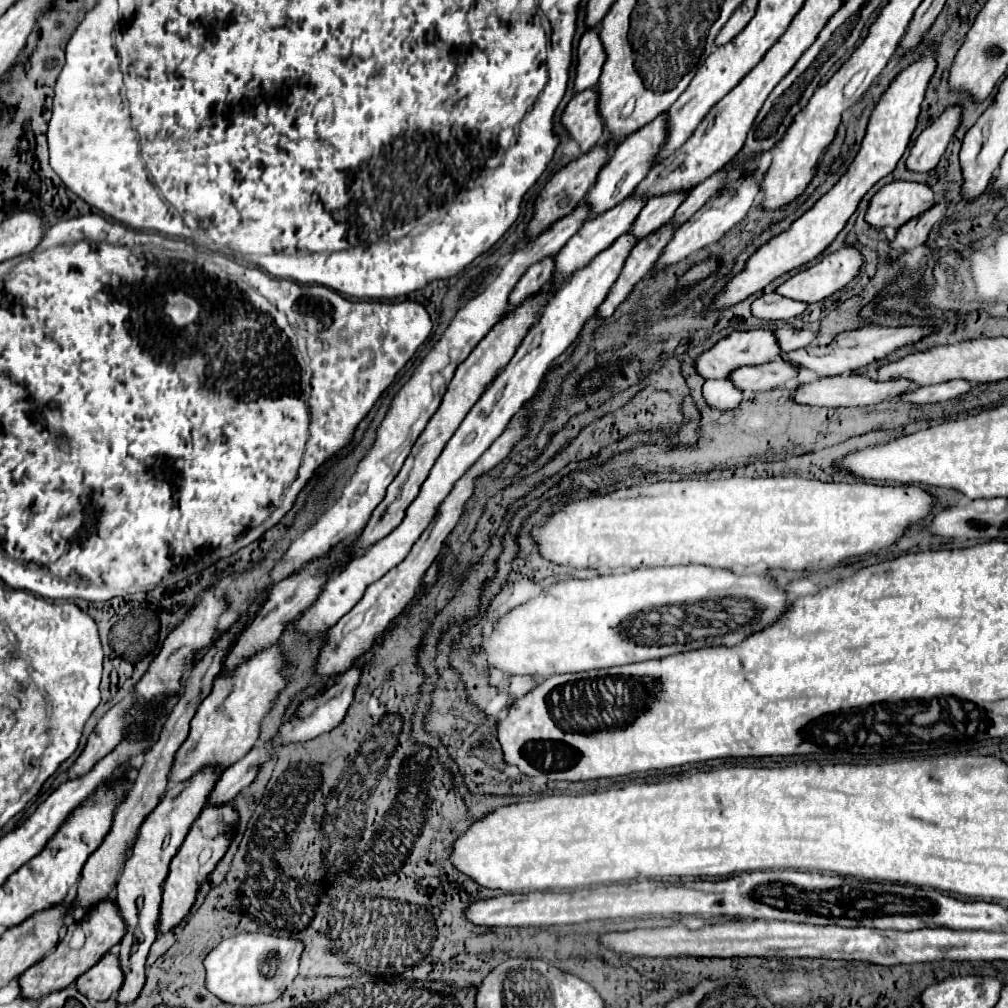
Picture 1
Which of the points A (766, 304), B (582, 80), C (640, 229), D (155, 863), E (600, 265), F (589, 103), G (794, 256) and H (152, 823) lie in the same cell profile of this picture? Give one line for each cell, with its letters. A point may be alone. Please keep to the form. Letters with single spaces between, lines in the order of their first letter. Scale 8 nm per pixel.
A
B
C
D H
E
F
G

